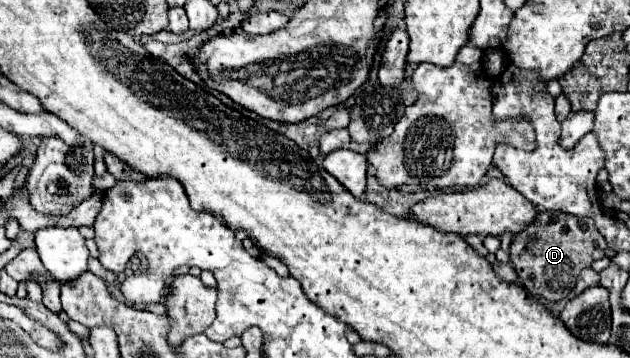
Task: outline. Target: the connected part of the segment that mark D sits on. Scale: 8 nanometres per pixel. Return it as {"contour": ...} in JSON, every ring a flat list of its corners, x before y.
{"contour":[[544,210,536,220,518,232,510,244,510,262,522,282,522,286,548,302,568,298,574,290,576,278,582,268,588,268,594,260,604,258,606,240,598,234,598,228,590,218,578,218,564,212]]}

